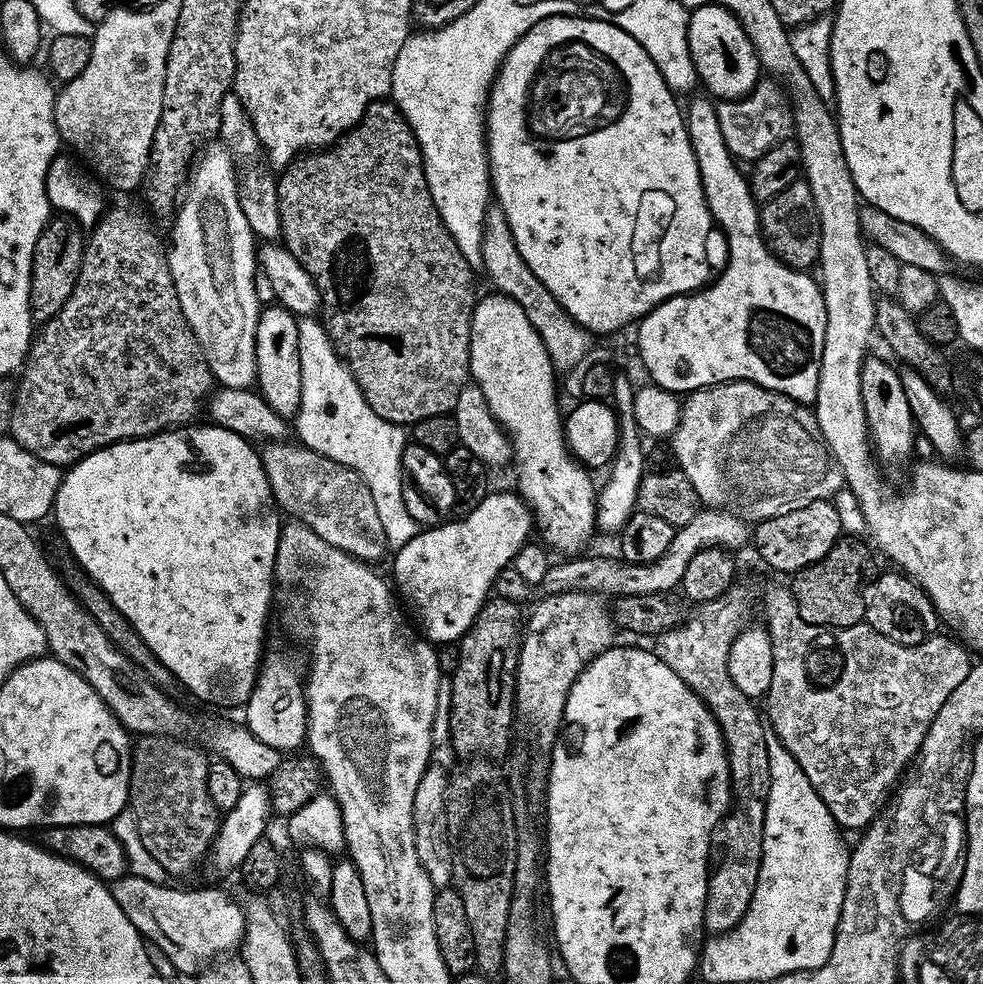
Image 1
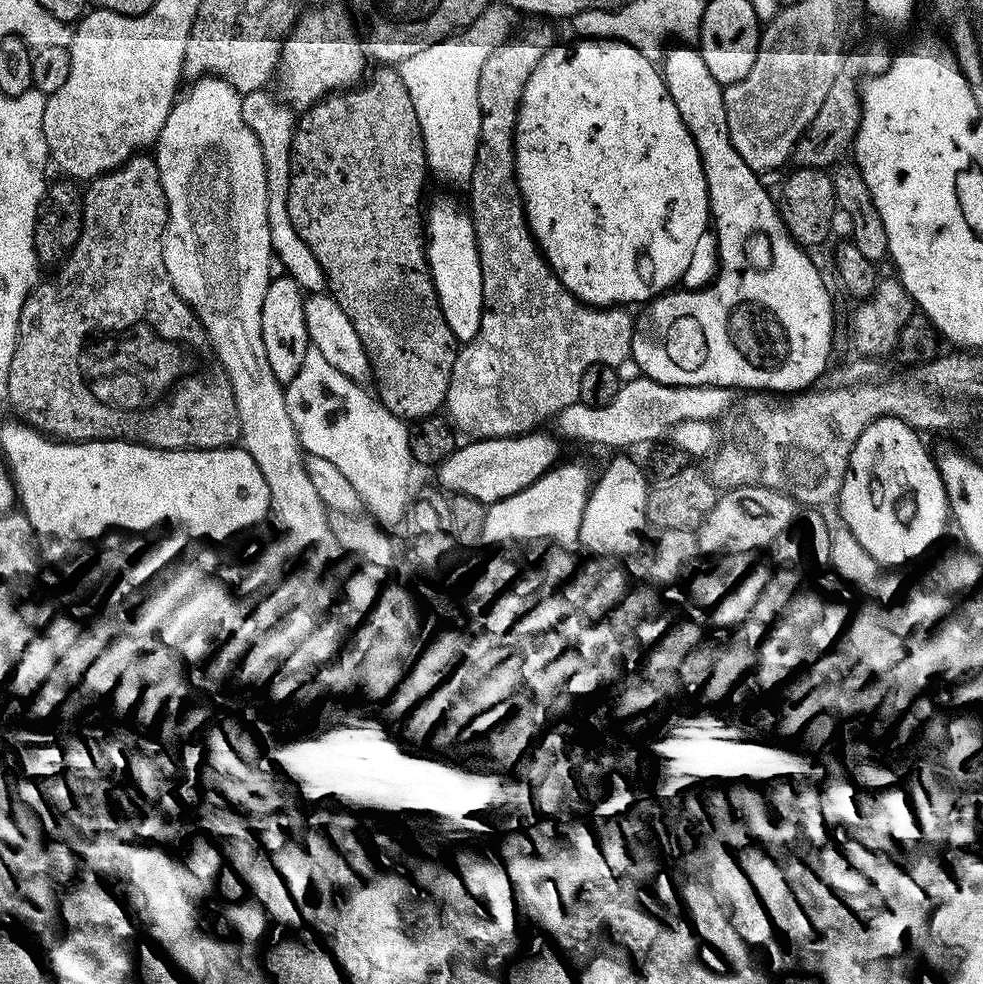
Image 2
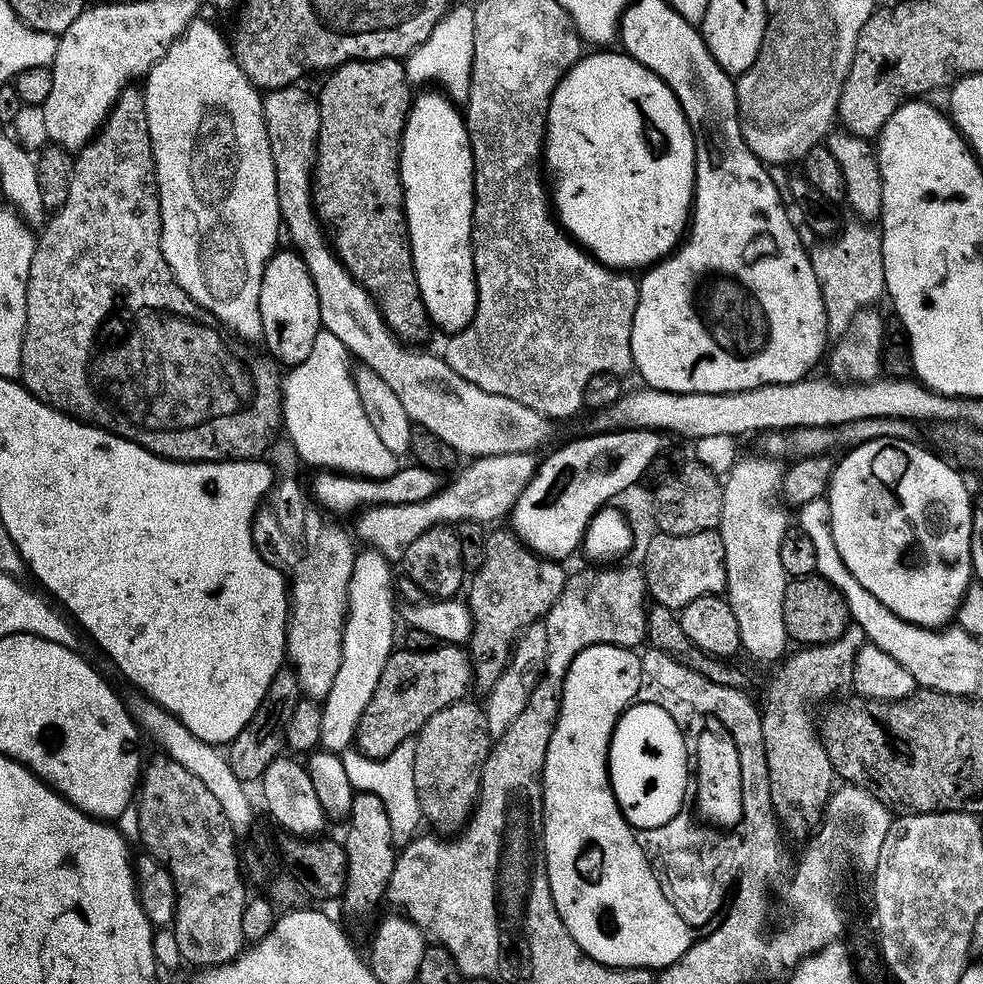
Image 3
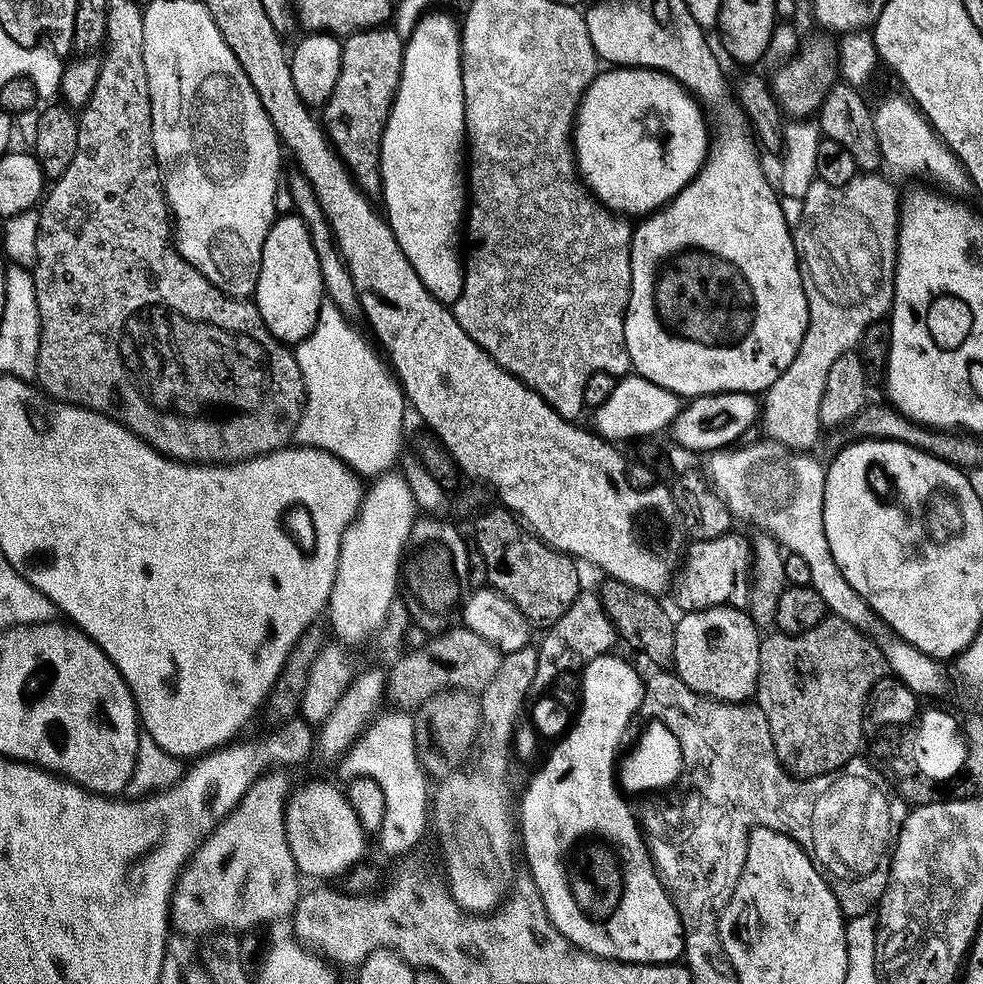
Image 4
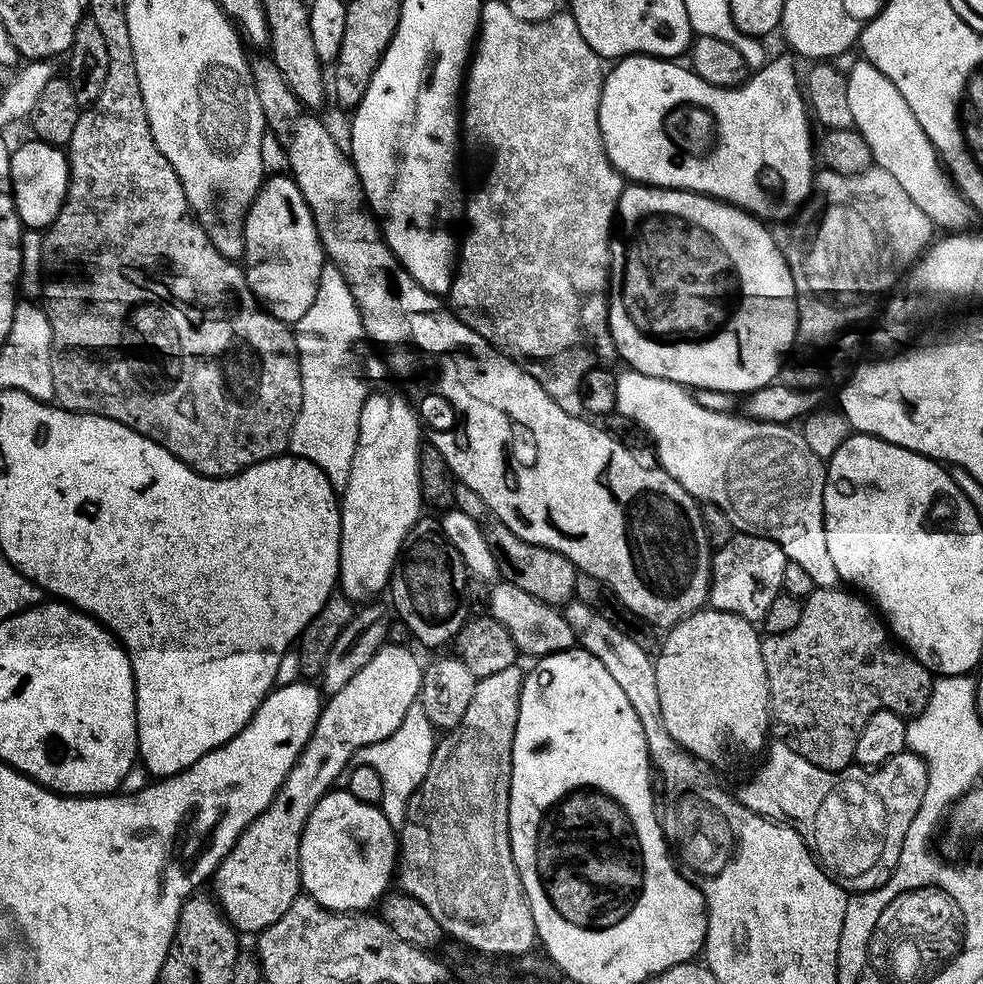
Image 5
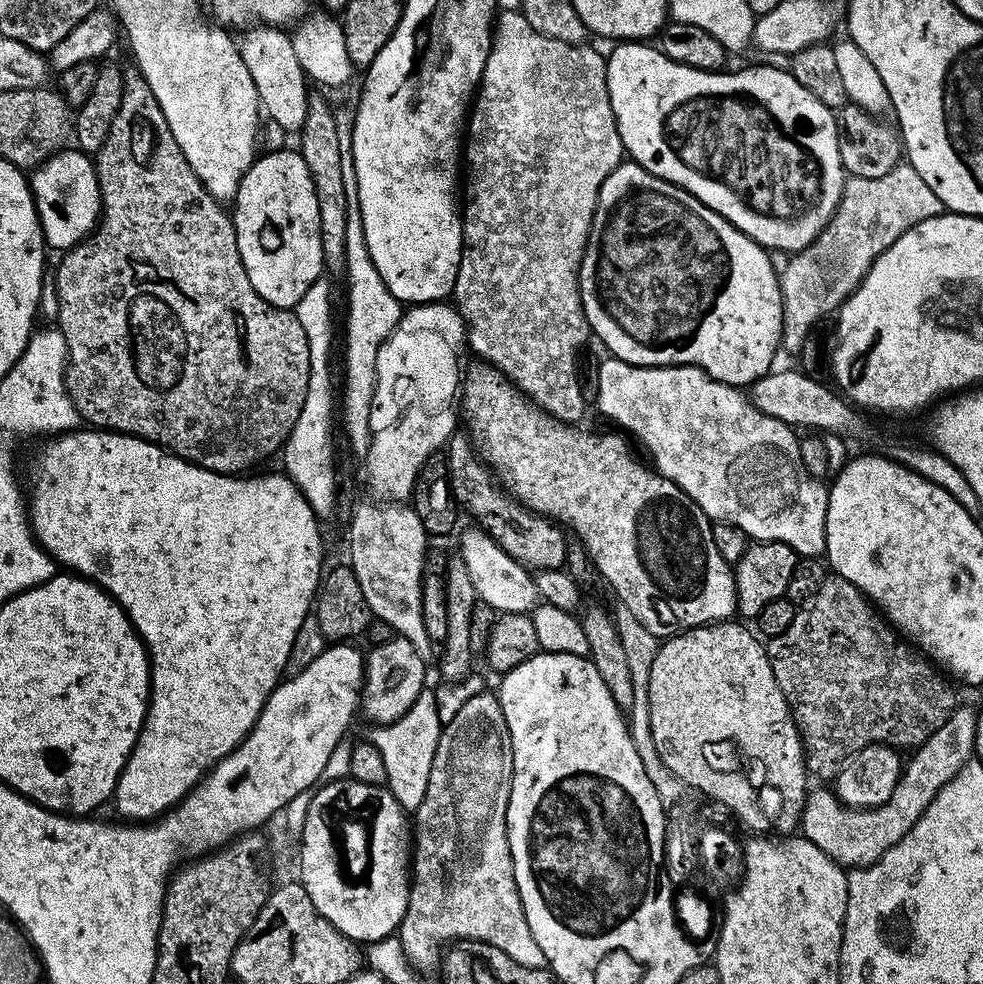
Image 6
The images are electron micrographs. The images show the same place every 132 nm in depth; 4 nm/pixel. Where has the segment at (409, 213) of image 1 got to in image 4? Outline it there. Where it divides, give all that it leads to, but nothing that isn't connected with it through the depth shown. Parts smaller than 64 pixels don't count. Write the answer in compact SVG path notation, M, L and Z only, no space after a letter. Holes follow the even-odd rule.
M392 26L361 28L343 37L341 46L341 73L333 93L322 108L322 123L332 147L344 160L344 165L356 179L364 193L379 193L380 143L388 121L388 111L398 90L402 74L406 40Z

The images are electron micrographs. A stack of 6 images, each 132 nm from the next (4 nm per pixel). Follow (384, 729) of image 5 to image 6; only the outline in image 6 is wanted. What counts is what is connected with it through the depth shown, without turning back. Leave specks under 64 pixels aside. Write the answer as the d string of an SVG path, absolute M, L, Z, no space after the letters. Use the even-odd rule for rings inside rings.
M393 638L385 644L375 645L371 651L372 653L367 653L364 662L364 683L360 698L362 716L373 720L372 724L376 726L392 724L410 710L420 692L426 688L426 667L418 658L414 646L401 638Z

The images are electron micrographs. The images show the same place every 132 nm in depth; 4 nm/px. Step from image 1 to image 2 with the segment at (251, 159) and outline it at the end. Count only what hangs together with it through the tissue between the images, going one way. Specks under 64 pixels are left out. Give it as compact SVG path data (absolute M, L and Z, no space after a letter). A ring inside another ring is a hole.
M271 91L246 92L241 95L242 122L254 130L254 138L258 138L258 146L262 148L262 158L266 164L266 182L268 183L268 201L266 202L266 218L270 226L270 242L273 257L281 264L283 271L305 293L320 294L325 291L324 271L318 266L318 258L298 238L298 230L294 230L294 222L290 222L288 195L290 194L290 174L292 173L292 139L296 133L297 117L287 104L278 102L271 96Z

